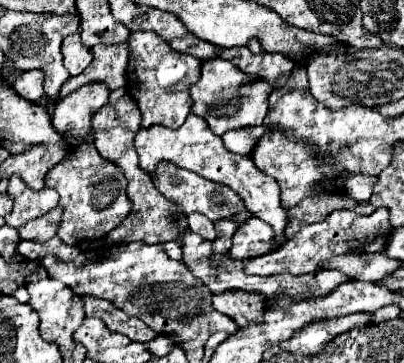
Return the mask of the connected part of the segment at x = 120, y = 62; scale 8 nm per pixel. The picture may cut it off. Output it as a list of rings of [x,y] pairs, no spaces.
[[[119,43],[119,45],[101,45],[91,49],[93,53],[93,61],[91,65],[81,73],[71,77],[59,91],[59,97],[55,99],[55,103],[63,97],[67,97],[69,93],[73,93],[75,89],[83,87],[83,85],[91,85],[91,83],[103,83],[109,87],[109,91],[121,89],[125,87],[127,79],[125,79],[125,69],[127,69],[127,43]]]

